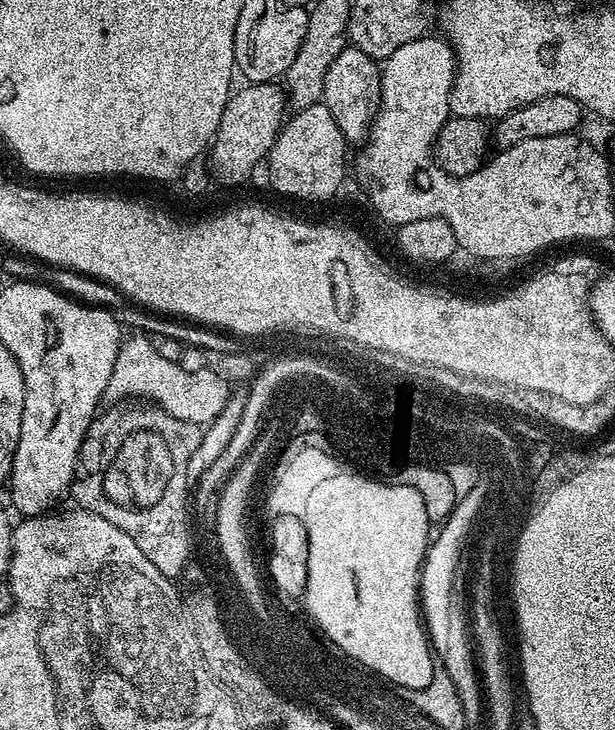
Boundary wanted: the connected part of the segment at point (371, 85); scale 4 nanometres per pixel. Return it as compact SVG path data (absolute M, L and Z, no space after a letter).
M354 46L345 47L338 58L334 58L326 70L325 90L322 103L334 114L338 130L342 130L345 141L363 142L368 139L376 112L380 109L380 69L381 65Z

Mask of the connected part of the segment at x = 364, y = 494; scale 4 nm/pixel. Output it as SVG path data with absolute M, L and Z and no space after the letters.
M348 474L340 476L340 480L328 480L328 484L320 484L312 496L308 496L308 532L311 533L311 554L314 565L314 579L311 582L311 602L313 615L311 623L316 623L325 637L335 644L344 644L350 656L358 658L372 668L380 668L384 676L392 676L400 680L400 690L422 688L426 685L430 673L430 657L426 652L426 641L421 636L422 629L416 628L416 608L412 604L412 588L420 583L416 581L416 560L420 560L420 548L424 548L424 527L427 526L426 506L422 506L422 494L411 483L385 484L379 478L361 474L356 480L348 480Z

